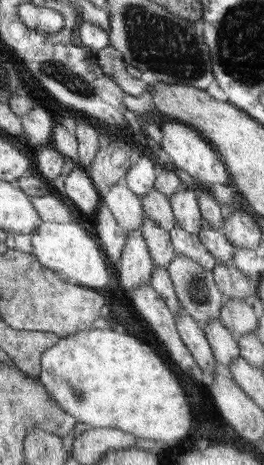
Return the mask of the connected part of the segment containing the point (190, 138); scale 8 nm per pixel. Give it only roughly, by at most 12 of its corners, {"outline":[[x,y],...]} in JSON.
{"outline":[[158,118],[157,148],[198,183],[227,185],[219,152],[197,130]]}

